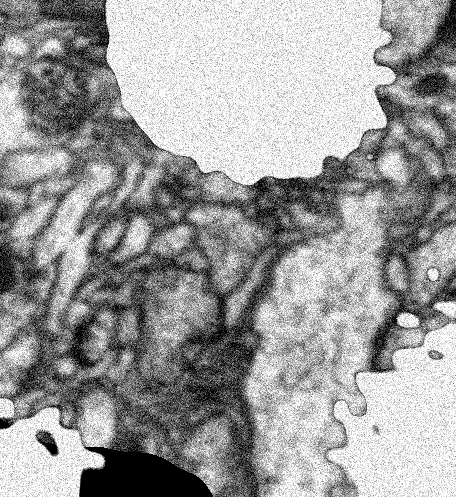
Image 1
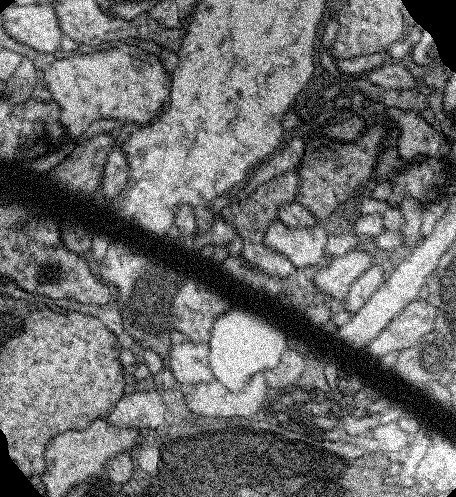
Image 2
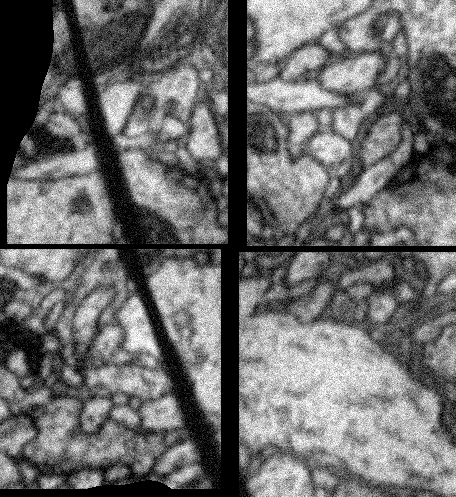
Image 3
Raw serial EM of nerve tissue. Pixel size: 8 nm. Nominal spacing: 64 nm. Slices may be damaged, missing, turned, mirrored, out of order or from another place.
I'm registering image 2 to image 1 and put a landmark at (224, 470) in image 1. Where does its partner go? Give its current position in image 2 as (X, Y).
(363, 0)

